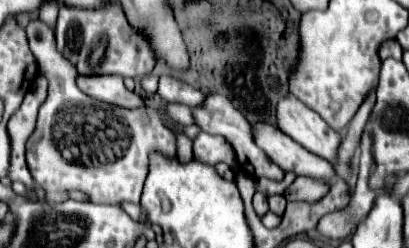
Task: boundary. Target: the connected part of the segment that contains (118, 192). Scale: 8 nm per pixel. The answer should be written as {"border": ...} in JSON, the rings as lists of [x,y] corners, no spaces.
{"border":[[[30,19],[26,37],[39,72],[48,81],[48,94],[38,111],[36,131],[26,143],[30,173],[36,185],[46,191],[46,201],[60,203],[68,199],[68,189],[78,189],[90,195],[92,203],[138,203],[148,173],[148,155],[158,151],[166,157],[174,157],[174,133],[160,121],[154,105],[132,111],[84,95],[76,87],[76,69],[56,51],[54,29],[44,21]]]}

